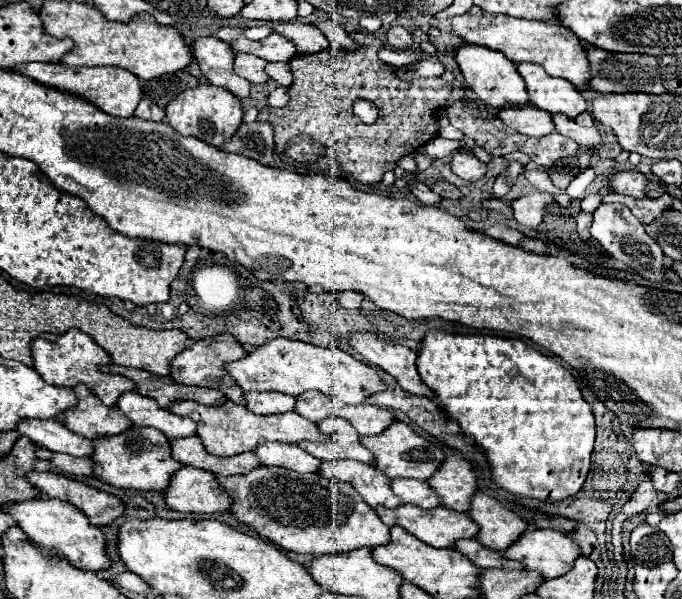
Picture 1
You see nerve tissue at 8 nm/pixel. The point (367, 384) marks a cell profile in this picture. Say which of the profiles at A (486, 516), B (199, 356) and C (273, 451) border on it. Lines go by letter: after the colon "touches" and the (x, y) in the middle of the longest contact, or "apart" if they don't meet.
A: apart
B: touches (230, 375)
C: apart

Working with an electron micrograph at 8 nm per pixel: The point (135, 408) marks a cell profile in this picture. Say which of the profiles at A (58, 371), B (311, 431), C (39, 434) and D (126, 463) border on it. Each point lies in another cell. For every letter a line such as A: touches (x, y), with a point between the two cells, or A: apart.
A: touches (122, 393)
B: touches (185, 417)
C: apart
D: touches (154, 428)

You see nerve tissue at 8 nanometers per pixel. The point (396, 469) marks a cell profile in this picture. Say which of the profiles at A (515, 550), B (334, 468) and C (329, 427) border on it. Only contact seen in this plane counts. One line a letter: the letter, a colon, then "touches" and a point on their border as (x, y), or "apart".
A: apart
B: touches (381, 472)
C: touches (366, 449)

